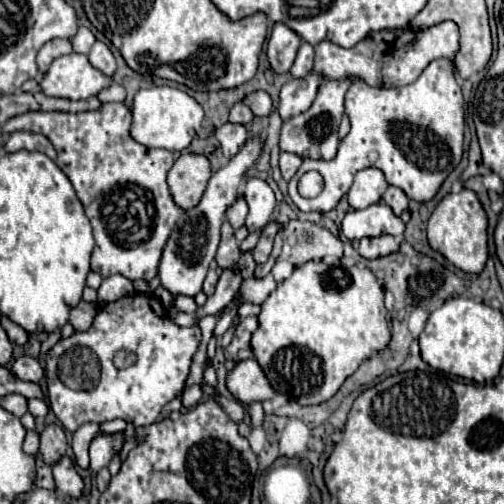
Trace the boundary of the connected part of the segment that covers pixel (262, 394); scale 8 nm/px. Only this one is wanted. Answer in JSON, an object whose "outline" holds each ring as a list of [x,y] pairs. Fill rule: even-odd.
{"outline":[[[249,358],[245,362],[237,362],[237,366],[227,372],[227,390],[243,404],[249,402],[265,402],[273,398],[271,386],[267,386],[265,374],[259,370],[259,364],[255,358]]]}

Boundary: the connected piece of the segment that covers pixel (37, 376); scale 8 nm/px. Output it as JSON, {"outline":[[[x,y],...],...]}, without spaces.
{"outline":[[[29,356],[17,358],[11,370],[19,380],[25,380],[25,382],[39,382],[43,378],[43,368],[35,358],[29,358]]]}

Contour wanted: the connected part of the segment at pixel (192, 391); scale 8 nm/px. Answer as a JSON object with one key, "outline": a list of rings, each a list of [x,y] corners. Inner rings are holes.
{"outline":[[[191,386],[191,388],[187,388],[183,392],[183,406],[185,408],[193,408],[193,406],[197,406],[201,402],[201,398],[203,398],[201,386]]]}

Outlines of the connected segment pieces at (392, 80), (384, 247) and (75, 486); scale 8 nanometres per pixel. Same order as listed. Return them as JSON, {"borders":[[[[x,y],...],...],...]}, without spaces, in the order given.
{"borders":[[[[441,22],[439,26],[413,32],[411,28],[395,30],[395,32],[375,32],[357,46],[345,50],[335,46],[333,42],[319,42],[315,46],[315,70],[319,70],[325,78],[339,80],[345,76],[357,76],[369,86],[407,86],[419,78],[419,74],[429,66],[429,62],[437,58],[451,58],[459,48],[459,30],[455,22]]],[[[387,234],[379,238],[363,238],[359,242],[359,254],[367,260],[389,256],[389,254],[395,254],[397,250],[399,250],[399,242]]],[[[63,456],[53,464],[53,478],[55,478],[55,486],[57,486],[59,494],[73,496],[73,498],[81,496],[83,480],[77,474],[75,464],[73,464],[73,460],[69,456]]]]}

